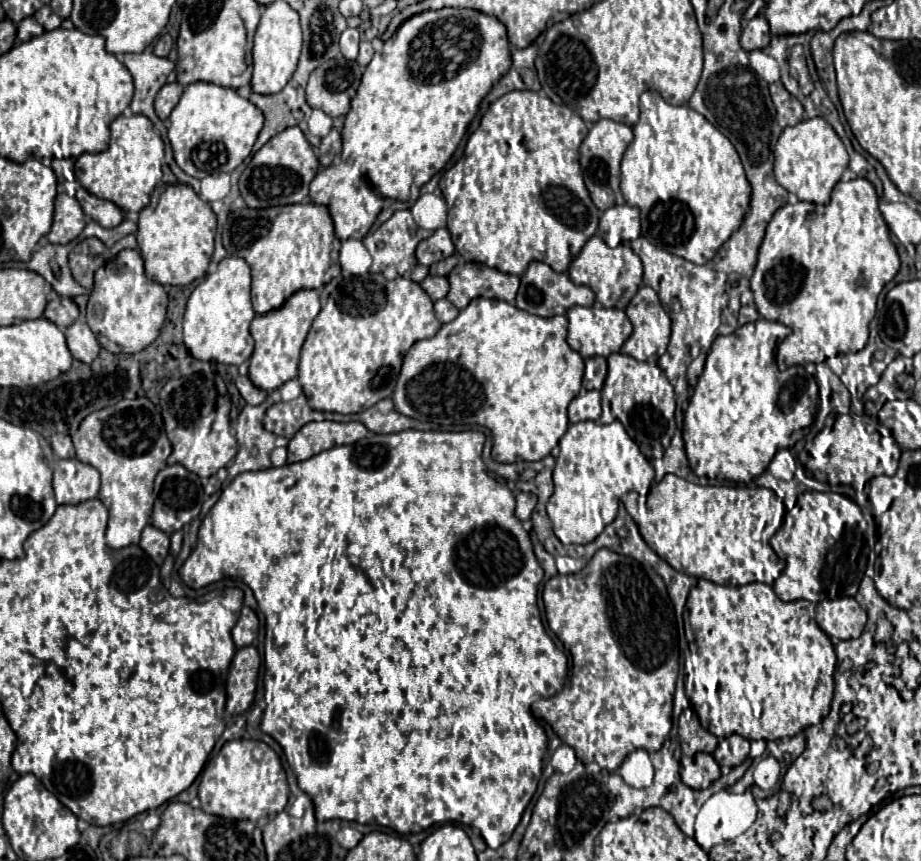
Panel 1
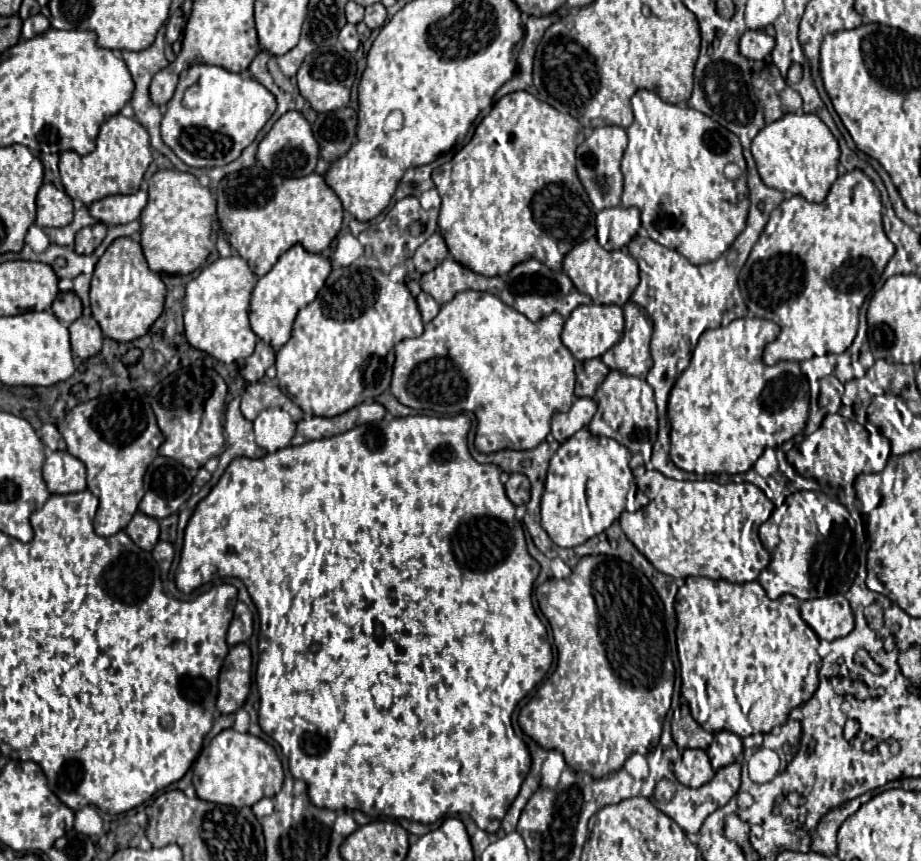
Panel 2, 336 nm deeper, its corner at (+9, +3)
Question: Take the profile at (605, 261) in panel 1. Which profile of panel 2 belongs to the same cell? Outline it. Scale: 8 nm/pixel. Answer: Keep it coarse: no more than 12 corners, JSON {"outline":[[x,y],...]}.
{"outline":[[596,238],[566,254],[564,274],[594,304],[624,306],[638,264]]}

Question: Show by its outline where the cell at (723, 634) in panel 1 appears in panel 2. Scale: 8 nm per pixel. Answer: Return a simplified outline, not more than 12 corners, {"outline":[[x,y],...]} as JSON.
{"outline":[[686,578],[680,704],[770,732],[818,688],[800,600]]}

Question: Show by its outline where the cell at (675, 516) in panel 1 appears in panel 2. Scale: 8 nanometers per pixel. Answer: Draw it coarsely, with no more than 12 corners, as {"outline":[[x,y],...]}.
{"outline":[[636,478],[622,532],[666,576],[752,582],[775,506],[750,482]]}

